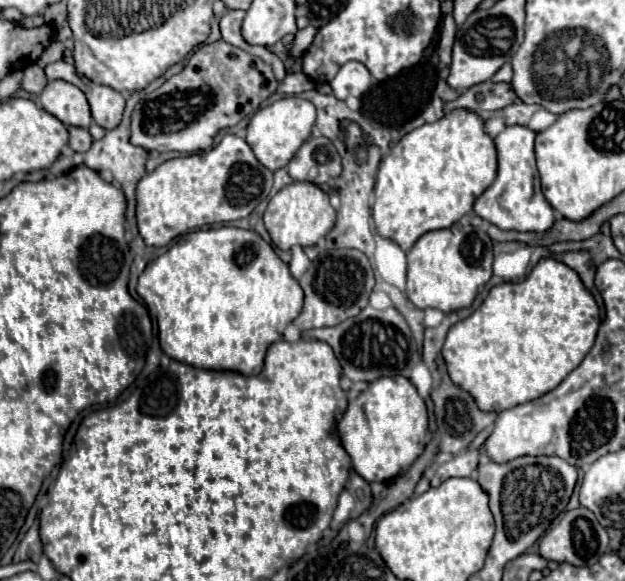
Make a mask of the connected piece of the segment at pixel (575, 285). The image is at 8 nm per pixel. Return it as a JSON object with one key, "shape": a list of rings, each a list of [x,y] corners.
{"shape":[[[540,259],[520,283],[500,283],[490,289],[486,301],[462,323],[456,323],[446,337],[442,357],[454,385],[472,395],[482,411],[500,413],[520,403],[542,397],[560,385],[592,349],[600,325],[600,309],[582,285],[576,271],[556,259]]]}

